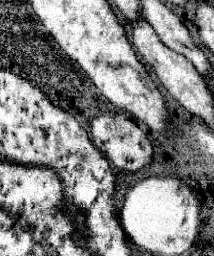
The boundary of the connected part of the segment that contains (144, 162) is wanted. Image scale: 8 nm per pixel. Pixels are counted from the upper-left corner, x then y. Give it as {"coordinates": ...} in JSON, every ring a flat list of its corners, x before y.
{"coordinates":[[104,112,100,116,96,116,90,124,92,128,92,144,120,170,124,172,136,172,142,170,144,166,148,166,152,162,152,142,148,138,148,134,144,130,140,130,140,126,136,122,132,122,124,112]]}

